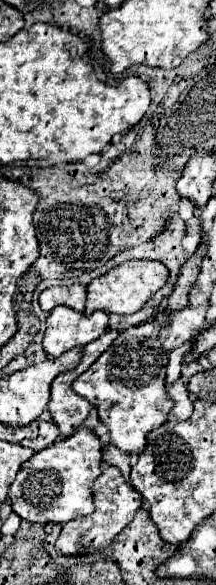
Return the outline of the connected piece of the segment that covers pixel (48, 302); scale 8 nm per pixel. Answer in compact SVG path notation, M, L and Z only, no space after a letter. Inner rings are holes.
M75 284L75 286L51 286L47 290L41 292L39 304L41 310L49 312L55 306L67 306L73 308L77 312L85 310L85 298L87 296L87 288L83 284Z

